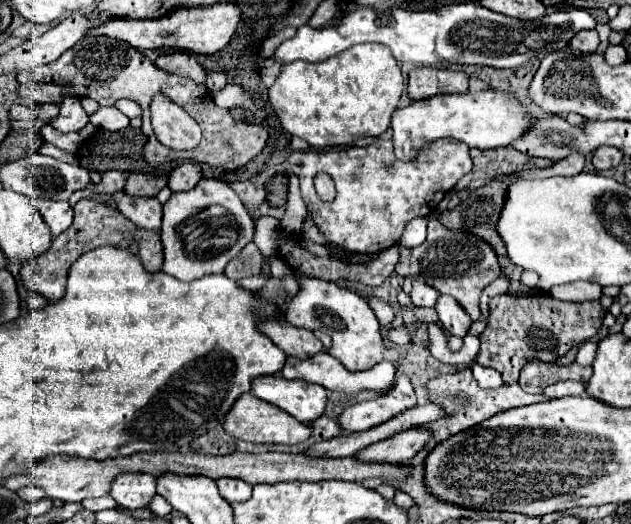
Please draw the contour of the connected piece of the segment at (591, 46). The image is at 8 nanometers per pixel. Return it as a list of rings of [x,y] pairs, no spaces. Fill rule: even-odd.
[[[585,30],[585,32],[577,32],[577,36],[573,36],[573,40],[569,40],[569,48],[583,52],[583,54],[591,54],[597,50],[599,44],[599,36],[595,30]]]

